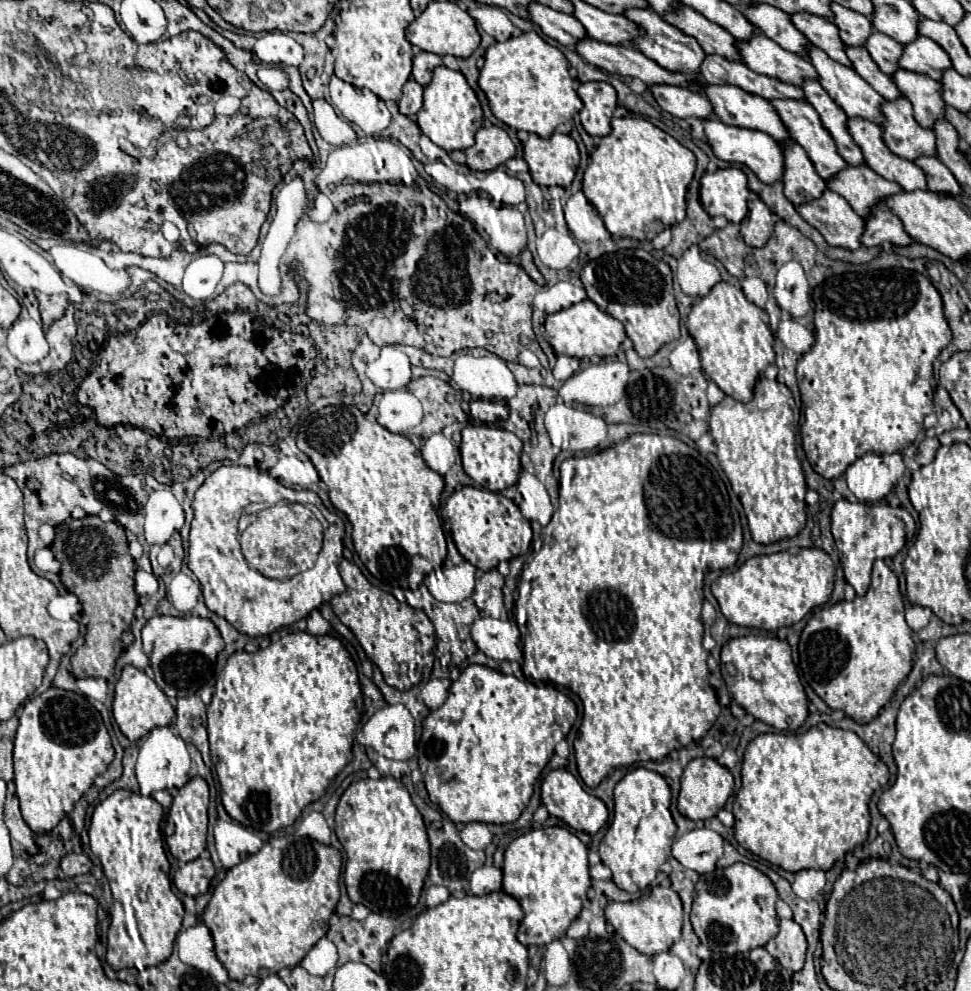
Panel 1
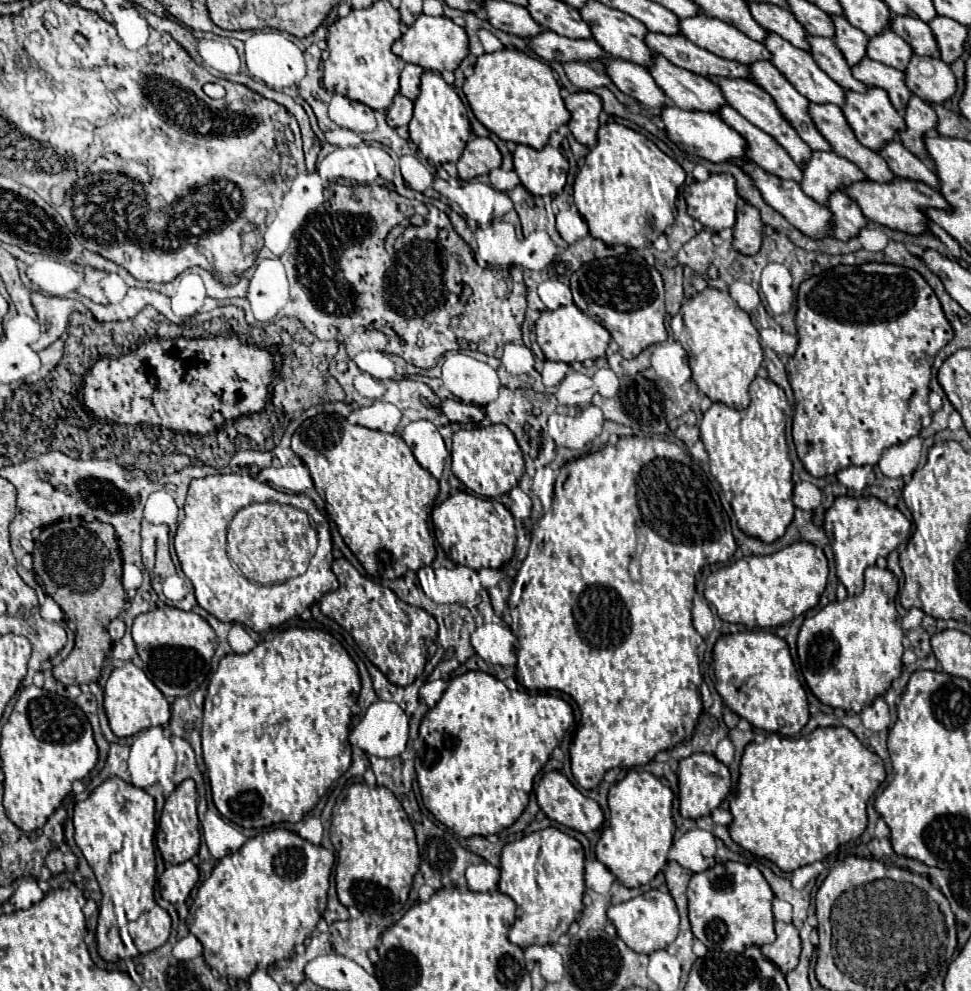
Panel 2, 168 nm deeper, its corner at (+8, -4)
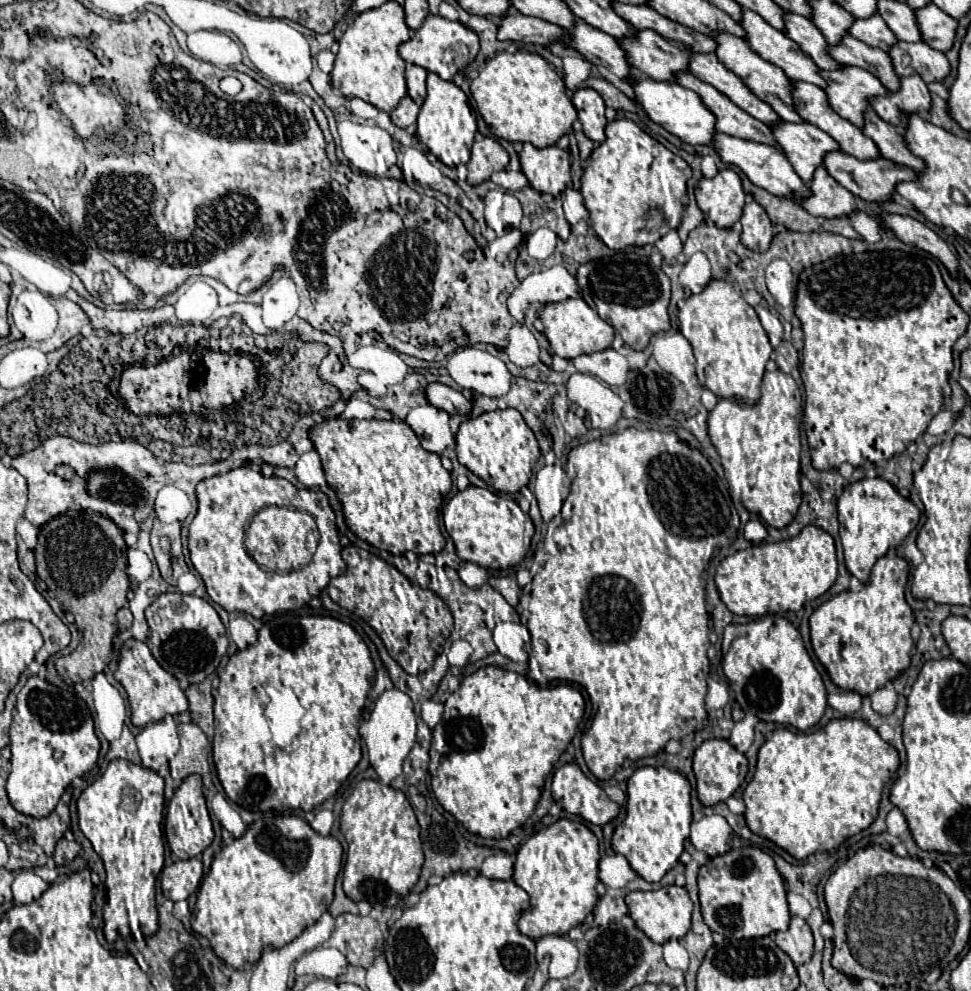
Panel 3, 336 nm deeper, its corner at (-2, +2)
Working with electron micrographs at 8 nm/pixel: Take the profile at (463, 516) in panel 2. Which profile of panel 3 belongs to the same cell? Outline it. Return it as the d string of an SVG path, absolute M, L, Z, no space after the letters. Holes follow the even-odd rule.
M477 486L457 492L442 508L442 517L447 534L453 538L457 556L487 570L507 570L517 566L525 558L535 532L531 518L511 496Z

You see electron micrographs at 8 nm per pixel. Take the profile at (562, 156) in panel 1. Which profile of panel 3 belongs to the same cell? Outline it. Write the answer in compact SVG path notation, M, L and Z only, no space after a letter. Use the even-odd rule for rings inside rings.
M523 144L519 160L523 174L537 192L559 196L571 182L569 154L557 146L539 150L531 144Z

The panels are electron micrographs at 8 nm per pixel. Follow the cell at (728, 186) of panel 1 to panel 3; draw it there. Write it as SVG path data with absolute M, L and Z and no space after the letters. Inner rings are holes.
M731 168L717 172L715 178L703 178L695 188L699 210L719 228L731 228L743 212L745 192L739 174Z

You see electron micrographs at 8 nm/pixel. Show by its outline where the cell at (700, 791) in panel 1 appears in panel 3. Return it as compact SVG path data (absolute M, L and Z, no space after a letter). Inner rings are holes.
M711 738L705 740L693 754L693 772L697 776L697 796L701 804L713 806L717 802L727 800L743 782L747 776L747 758L743 752L739 752L735 746L729 744L729 740Z

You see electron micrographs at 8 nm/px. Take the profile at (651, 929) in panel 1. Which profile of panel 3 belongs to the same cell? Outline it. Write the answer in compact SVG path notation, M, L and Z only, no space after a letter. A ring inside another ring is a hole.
M673 884L673 886L653 890L653 892L629 892L625 896L625 902L627 902L629 914L635 920L637 928L641 928L657 944L663 944L671 938L679 940L689 932L693 902L691 902L687 890L681 886Z

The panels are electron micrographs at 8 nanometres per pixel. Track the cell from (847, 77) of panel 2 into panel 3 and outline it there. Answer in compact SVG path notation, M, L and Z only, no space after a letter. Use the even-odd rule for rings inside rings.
M785 12L785 30L783 34L791 38L807 56L813 58L813 62L821 70L835 70L839 64L827 54L827 42L823 34L817 30L817 26L809 18L801 18L799 14Z

